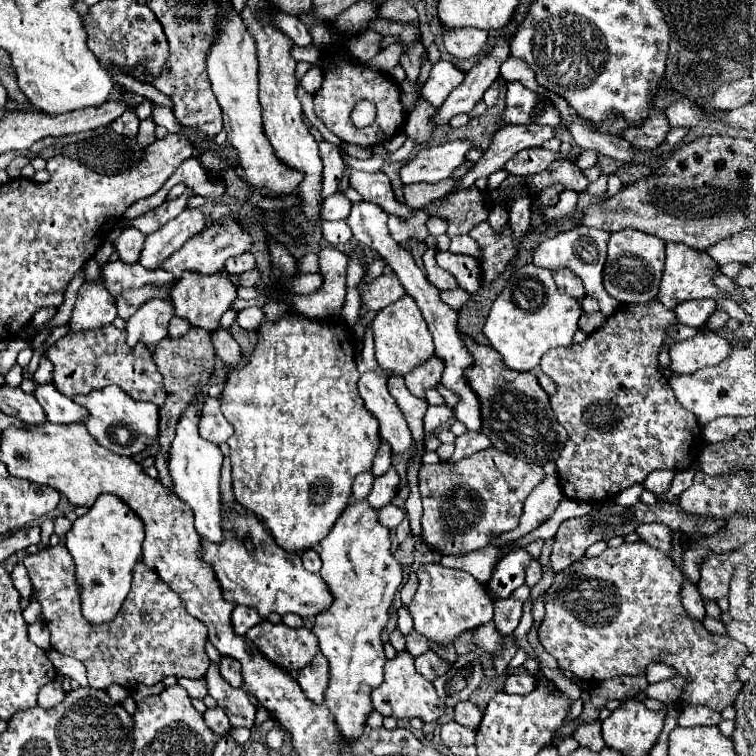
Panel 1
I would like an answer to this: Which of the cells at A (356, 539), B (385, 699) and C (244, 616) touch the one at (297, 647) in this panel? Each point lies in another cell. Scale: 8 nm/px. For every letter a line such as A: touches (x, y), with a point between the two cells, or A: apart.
A: touches (316, 638)
B: apart
C: touches (252, 626)

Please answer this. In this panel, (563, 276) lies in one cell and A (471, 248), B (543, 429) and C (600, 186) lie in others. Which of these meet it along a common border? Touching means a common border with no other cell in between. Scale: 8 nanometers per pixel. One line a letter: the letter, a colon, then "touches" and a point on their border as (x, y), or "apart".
A: apart
B: apart
C: apart

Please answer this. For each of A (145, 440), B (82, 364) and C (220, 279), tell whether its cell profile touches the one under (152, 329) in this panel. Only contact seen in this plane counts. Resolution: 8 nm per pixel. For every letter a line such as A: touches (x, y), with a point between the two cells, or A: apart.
A: apart
B: touches (136, 343)
C: touches (172, 304)

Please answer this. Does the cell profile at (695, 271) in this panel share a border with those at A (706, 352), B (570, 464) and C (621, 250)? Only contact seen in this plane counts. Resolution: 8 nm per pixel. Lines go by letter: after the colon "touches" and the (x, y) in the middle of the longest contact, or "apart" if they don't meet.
A: apart
B: touches (664, 305)
C: touches (663, 269)

